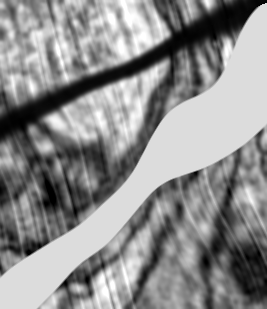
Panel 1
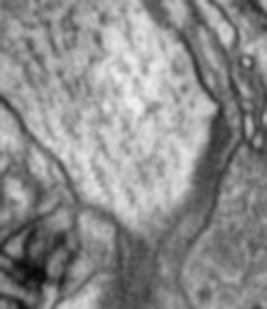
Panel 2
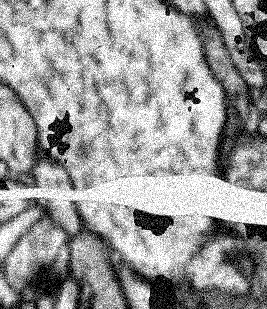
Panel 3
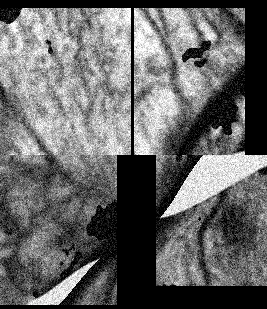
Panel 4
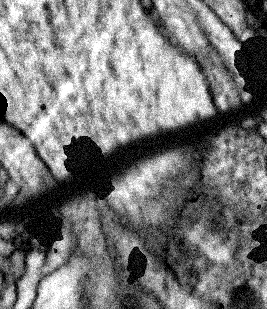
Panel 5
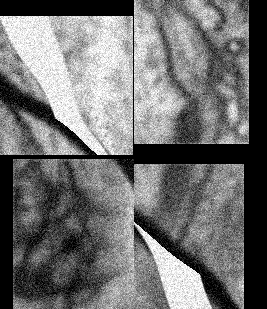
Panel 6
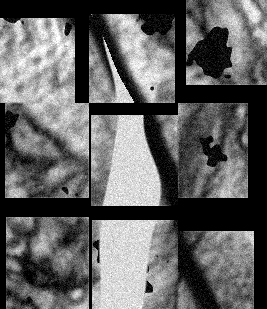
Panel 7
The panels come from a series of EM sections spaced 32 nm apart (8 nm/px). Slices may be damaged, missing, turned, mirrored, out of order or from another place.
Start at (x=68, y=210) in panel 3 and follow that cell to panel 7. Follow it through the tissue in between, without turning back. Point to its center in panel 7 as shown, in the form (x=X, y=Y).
(x=28, y=143)

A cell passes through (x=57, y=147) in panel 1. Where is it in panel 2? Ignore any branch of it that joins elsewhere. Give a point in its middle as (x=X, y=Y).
(x=47, y=204)

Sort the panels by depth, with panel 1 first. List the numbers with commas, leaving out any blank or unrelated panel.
1, 4, 7, 6, 2, 5, 3

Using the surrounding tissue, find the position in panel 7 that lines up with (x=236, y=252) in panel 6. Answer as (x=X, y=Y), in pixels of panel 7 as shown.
(x=240, y=278)

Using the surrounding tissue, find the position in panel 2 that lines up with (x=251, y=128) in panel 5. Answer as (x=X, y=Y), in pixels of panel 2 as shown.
(x=263, y=150)

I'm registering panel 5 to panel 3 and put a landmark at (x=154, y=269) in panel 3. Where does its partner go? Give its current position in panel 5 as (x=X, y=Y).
(x=140, y=220)

